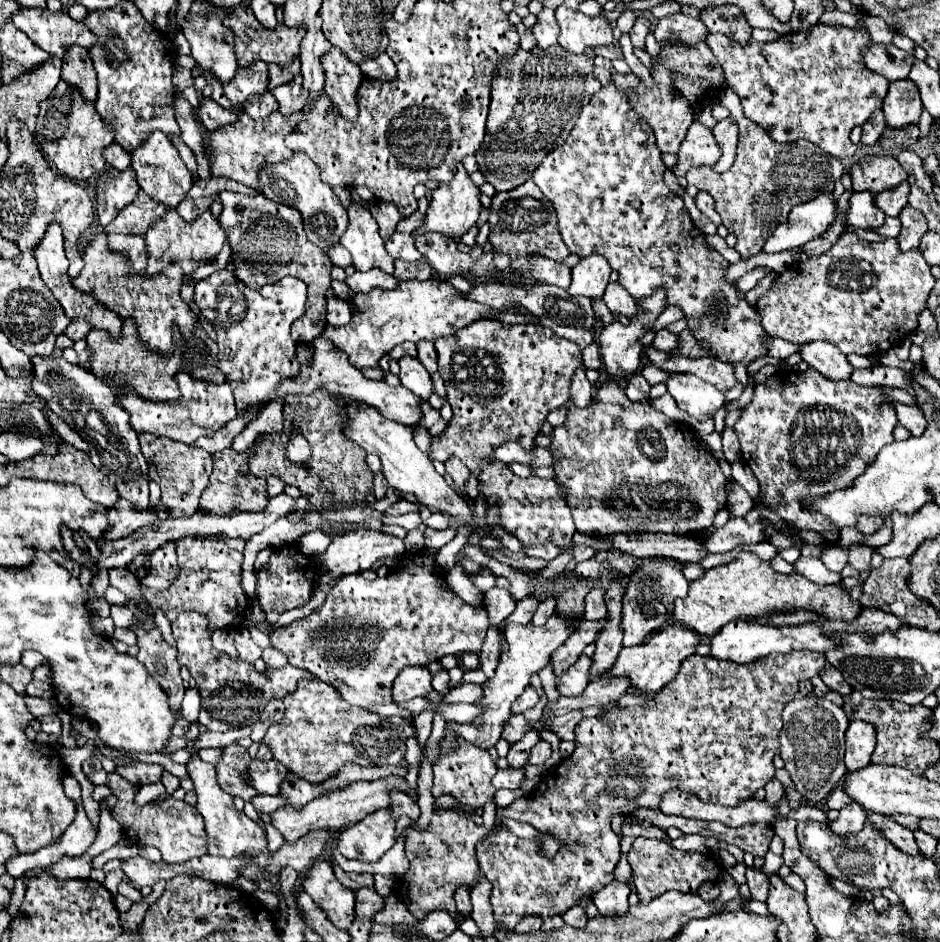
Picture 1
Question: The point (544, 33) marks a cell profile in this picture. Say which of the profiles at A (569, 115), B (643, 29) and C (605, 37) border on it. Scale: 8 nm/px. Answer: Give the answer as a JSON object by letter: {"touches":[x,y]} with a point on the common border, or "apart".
{"A":{"touches":[547,47]},"B":"apart","C":{"touches":[558,26]}}

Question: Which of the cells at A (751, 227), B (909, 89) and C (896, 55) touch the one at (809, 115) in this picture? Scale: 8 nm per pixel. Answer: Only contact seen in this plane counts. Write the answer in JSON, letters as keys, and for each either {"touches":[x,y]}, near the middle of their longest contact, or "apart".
{"A":{"touches":[771,137]},"B":{"touches":[885,95]},"C":{"touches":[869,67]}}

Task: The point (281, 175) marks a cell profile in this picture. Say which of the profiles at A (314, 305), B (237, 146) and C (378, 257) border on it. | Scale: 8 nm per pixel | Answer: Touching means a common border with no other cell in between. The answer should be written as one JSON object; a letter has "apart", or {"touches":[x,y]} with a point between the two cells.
{"A":{"touches":[301,218]},"B":{"touches":[269,165]},"C":{"touches":[346,226]}}

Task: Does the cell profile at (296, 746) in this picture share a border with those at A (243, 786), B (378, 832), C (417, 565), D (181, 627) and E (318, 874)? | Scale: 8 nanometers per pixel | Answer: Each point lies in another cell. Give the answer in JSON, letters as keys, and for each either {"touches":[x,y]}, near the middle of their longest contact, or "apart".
{"A":"apart","B":"apart","C":{"touches":[340,694]},"D":{"touches":[297,685]},"E":"apart"}

